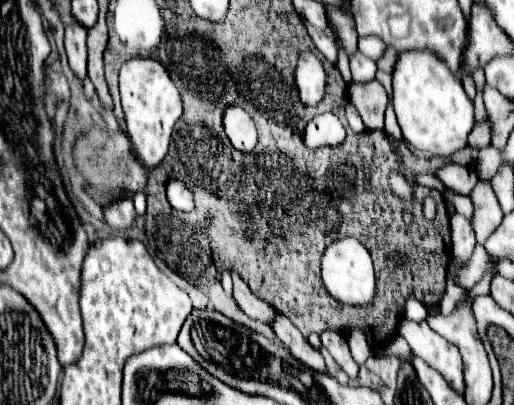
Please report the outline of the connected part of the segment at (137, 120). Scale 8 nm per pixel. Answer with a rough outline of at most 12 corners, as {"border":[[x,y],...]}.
{"border":[[166,68],[119,71],[130,140],[144,168],[168,153],[182,98]]}

